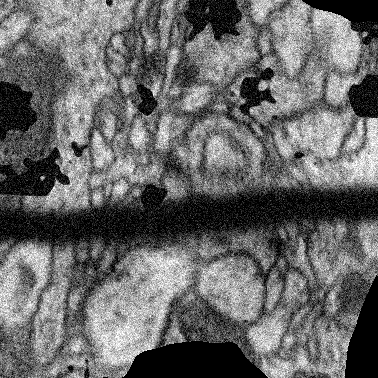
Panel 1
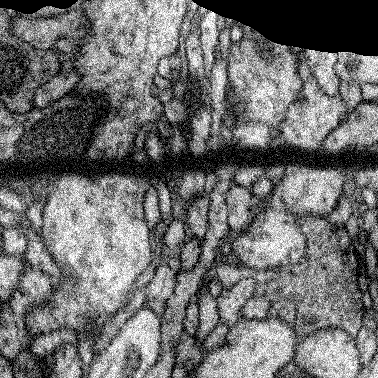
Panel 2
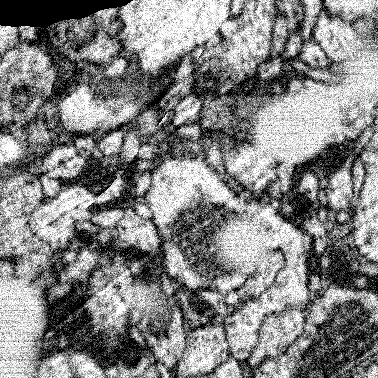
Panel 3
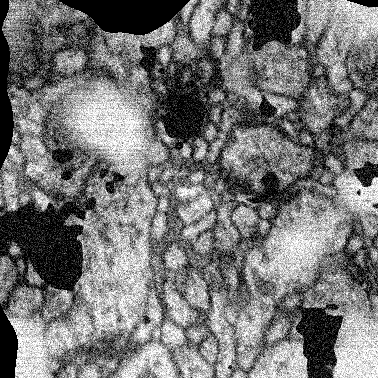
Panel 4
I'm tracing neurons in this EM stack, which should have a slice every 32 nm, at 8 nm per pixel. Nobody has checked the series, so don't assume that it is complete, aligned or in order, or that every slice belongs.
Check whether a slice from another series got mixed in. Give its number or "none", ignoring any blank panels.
3

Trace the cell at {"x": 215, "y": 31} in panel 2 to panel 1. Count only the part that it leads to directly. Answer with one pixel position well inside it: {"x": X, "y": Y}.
{"x": 167, "y": 10}

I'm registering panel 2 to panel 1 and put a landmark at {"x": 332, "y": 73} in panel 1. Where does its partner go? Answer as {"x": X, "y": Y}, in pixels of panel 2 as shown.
{"x": 366, "y": 82}

